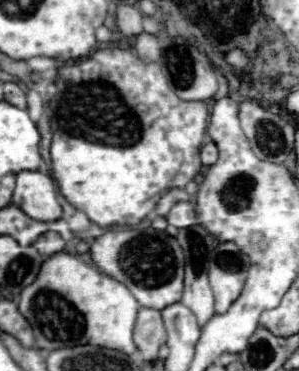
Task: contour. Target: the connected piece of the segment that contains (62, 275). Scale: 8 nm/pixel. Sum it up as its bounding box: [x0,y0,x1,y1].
[17,251,139,353]

